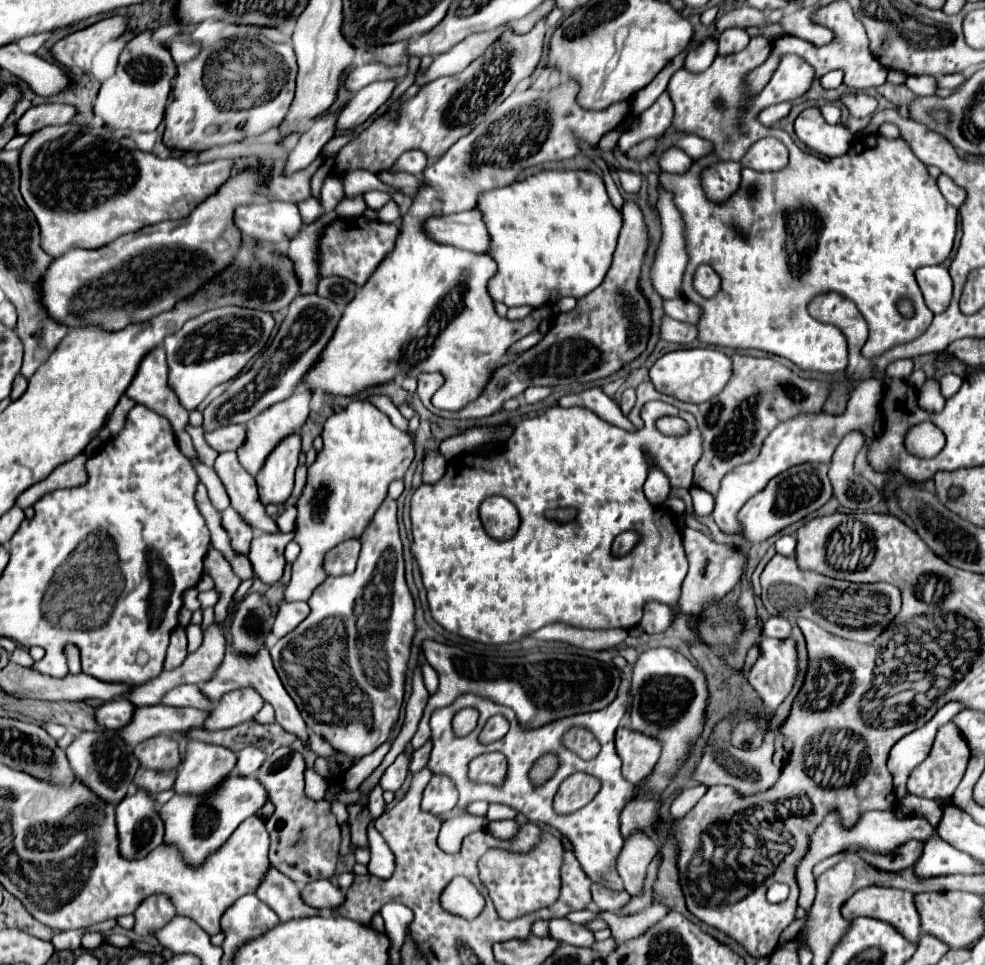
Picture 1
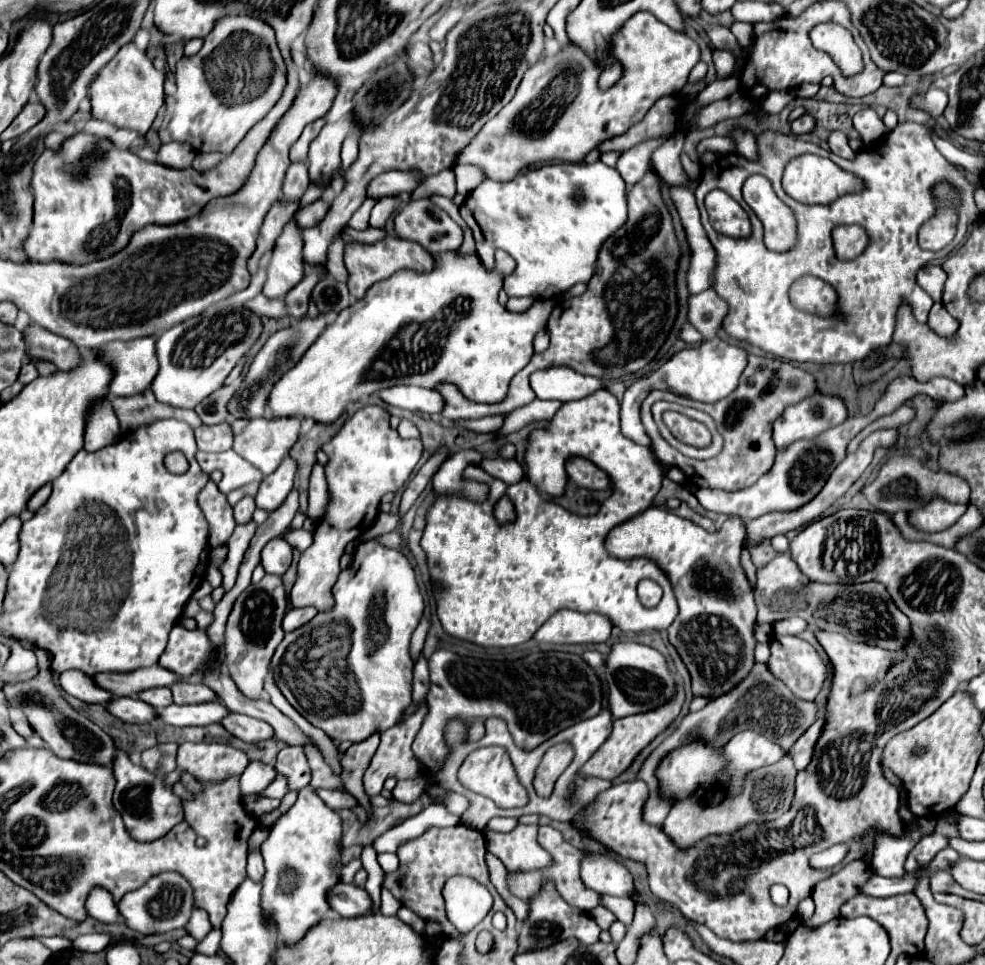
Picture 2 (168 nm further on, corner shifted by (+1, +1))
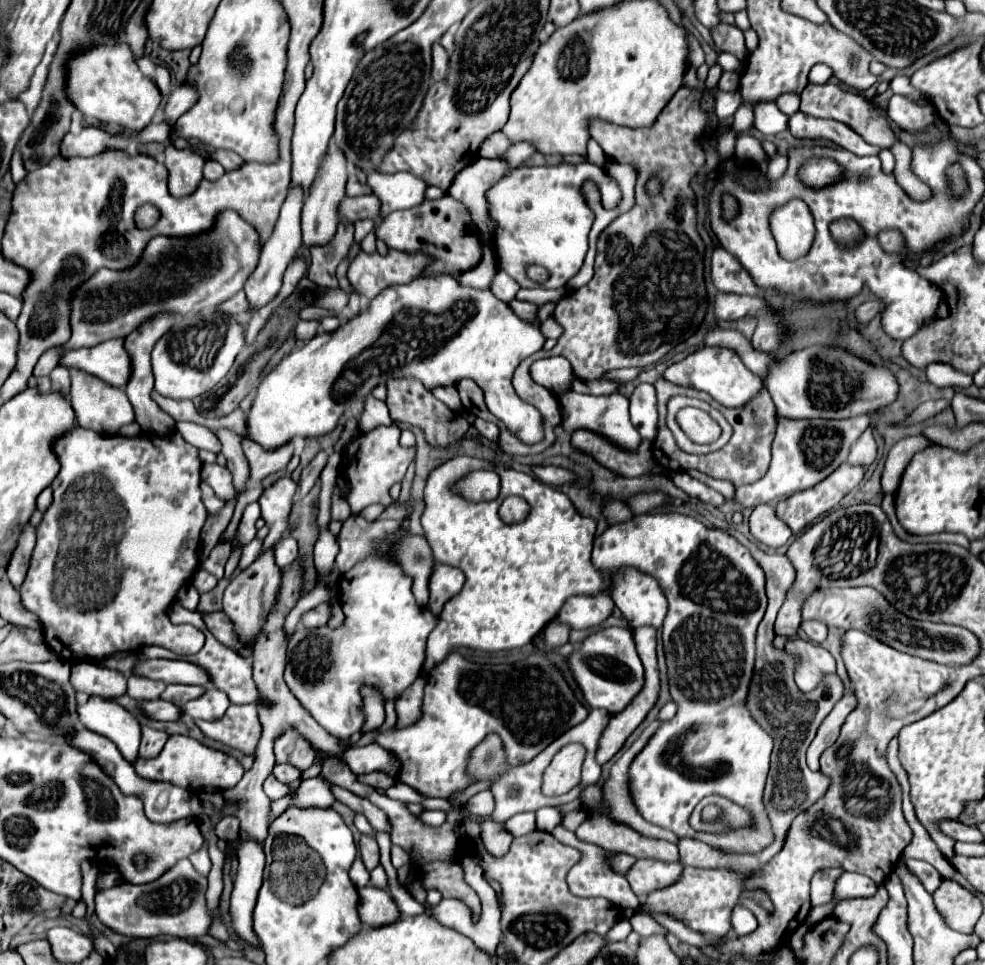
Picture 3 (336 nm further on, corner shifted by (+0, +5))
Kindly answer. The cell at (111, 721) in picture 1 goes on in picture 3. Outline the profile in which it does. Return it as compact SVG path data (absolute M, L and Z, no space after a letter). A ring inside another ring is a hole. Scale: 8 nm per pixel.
M154 699L154 701L144 701L142 703L142 709L152 717L152 719L158 719L158 721L178 721L182 715L180 715L180 707L164 701L164 699Z

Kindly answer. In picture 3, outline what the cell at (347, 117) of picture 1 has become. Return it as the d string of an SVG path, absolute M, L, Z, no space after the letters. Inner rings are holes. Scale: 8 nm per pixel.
M330 151L324 157L324 163L320 167L318 179L314 181L302 211L302 241L306 247L320 247L332 241L332 235L336 235L336 227L340 223L340 201L344 199L344 185L348 177L348 163L340 151Z

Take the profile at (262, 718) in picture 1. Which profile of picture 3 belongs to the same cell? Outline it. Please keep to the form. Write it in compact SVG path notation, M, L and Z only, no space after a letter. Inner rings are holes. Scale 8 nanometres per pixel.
M230 705L224 719L216 719L216 721L196 719L194 723L206 737L214 741L238 749L244 755L256 753L256 745L262 733L256 705Z

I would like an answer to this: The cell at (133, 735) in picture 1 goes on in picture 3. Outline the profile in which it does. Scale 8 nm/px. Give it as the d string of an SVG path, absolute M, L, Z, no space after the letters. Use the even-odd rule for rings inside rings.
M208 685L204 695L200 695L200 699L192 699L182 707L182 713L184 713L184 717L190 717L190 719L216 721L226 713L228 707L230 707L228 695L224 695L224 691L218 691Z

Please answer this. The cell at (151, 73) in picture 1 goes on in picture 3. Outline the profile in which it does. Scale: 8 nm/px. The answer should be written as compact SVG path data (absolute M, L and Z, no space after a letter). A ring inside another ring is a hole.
M116 43L116 47L90 47L88 51L80 51L80 55L72 55L72 59L68 59L66 91L68 99L72 99L74 107L82 111L84 117L136 131L150 125L162 101L158 87L138 71L134 55L126 43Z

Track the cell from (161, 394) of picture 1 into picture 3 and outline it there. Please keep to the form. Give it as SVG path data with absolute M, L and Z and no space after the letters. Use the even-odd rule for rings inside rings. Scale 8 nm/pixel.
M108 339L90 349L66 349L58 365L94 375L112 387L124 387L130 379L130 357L122 339Z

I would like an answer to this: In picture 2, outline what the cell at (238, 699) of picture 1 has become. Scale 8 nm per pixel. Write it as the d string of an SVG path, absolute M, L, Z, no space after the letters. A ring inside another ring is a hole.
M265 575L259 583L251 583L235 601L235 607L227 619L225 631L225 667L229 677L249 699L261 699L263 681L269 673L269 661L275 647L283 639L281 619L287 611L287 595L281 583L281 577Z

